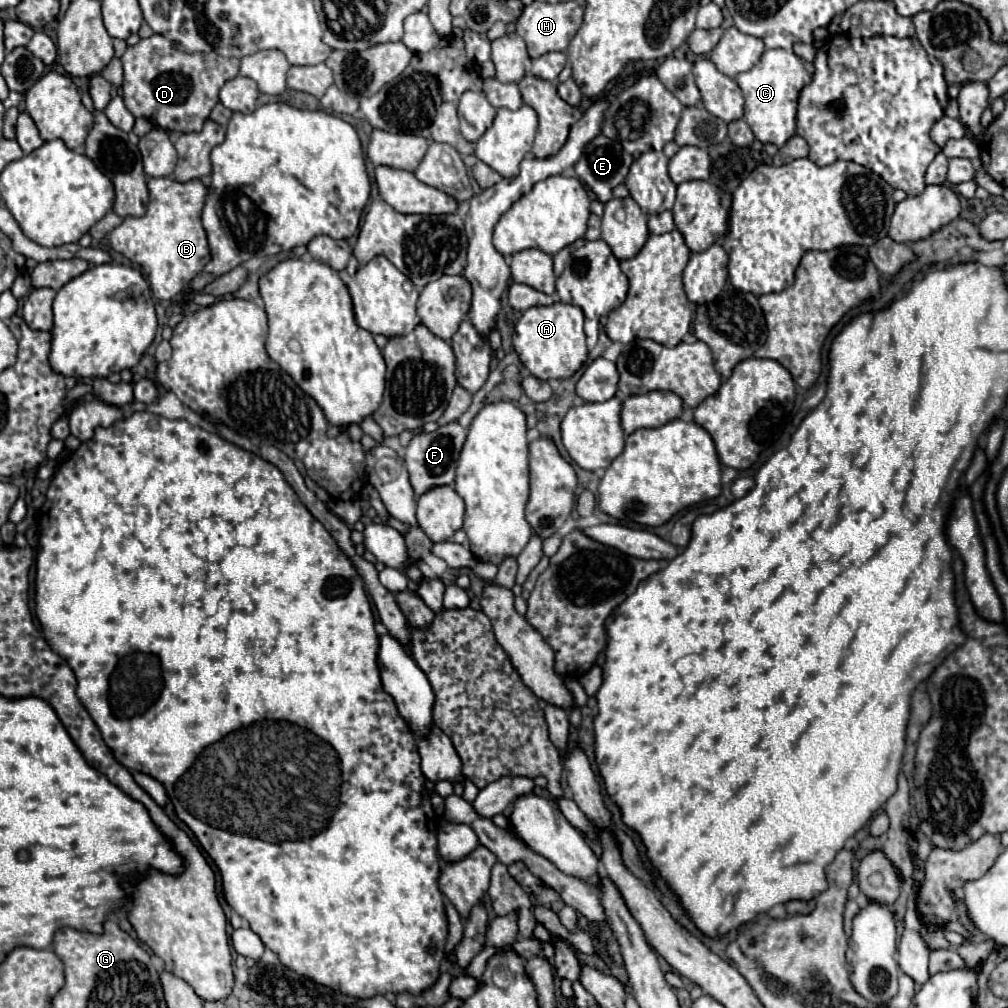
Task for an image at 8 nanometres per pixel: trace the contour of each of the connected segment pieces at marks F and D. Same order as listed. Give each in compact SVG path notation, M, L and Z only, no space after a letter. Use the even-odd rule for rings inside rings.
M457 421L441 425L437 431L433 433L419 433L415 435L407 449L405 449L405 465L409 471L409 479L411 485L415 489L415 495L423 495L429 487L437 487L437 485L451 485L455 479L455 467L457 467L457 459L461 453L461 447L467 439L467 429L461 427Z
M151 35L149 39L141 39L137 45L127 47L121 61L123 61L123 85L121 87L123 87L125 107L135 117L145 117L155 127L165 129L169 133L201 131L205 119L209 117L211 109L219 101L219 89L223 87L223 83L239 75L237 57L223 57L217 53L185 53L185 51L179 51L163 35Z

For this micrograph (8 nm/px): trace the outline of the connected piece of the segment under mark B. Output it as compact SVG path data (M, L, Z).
M149 177L147 187L147 213L143 217L125 217L109 235L109 243L117 253L141 267L153 297L159 301L171 301L211 261L207 235L201 225L207 187L199 179L179 183L171 177Z

